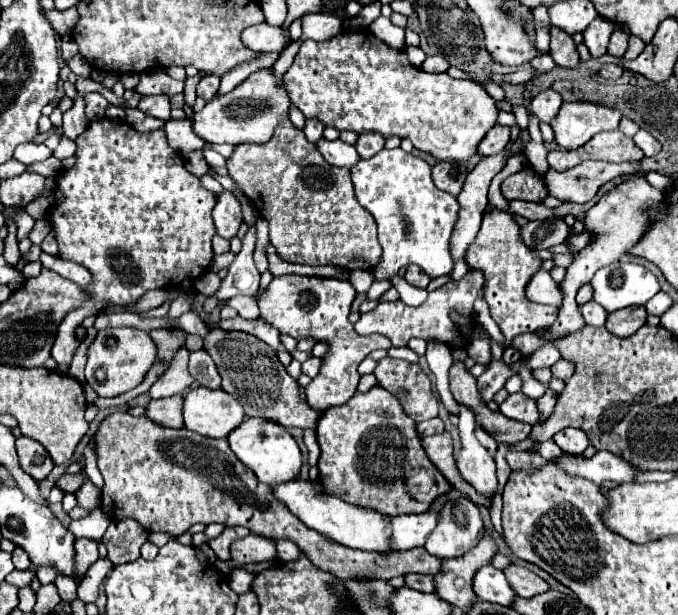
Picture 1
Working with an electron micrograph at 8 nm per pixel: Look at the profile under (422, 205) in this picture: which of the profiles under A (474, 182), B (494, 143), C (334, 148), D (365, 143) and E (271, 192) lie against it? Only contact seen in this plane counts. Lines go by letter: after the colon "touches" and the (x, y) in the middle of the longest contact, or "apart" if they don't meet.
A: touches (452, 230)
B: apart
C: touches (353, 164)
D: touches (374, 154)
E: touches (370, 215)

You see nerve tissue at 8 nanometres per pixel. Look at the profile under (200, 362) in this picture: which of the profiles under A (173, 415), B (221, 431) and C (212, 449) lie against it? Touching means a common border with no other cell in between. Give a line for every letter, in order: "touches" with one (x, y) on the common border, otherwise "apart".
A: apart
B: touches (208, 387)
C: apart

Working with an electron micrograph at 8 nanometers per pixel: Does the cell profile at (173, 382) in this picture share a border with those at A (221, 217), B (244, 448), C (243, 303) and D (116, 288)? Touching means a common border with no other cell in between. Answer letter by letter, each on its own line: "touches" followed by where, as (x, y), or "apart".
A: apart
B: apart
C: apart
D: apart

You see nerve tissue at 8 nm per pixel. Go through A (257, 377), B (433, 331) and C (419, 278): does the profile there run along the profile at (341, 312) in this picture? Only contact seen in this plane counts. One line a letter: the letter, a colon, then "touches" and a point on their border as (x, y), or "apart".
A: touches (312, 408)
B: touches (372, 334)
C: apart

